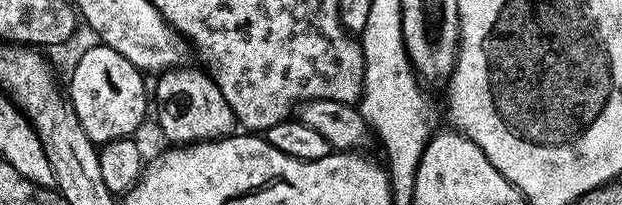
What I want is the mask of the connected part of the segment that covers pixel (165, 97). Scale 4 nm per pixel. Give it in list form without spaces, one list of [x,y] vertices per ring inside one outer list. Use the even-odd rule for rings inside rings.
[[[182,65],[160,72],[157,99],[155,95],[155,111],[157,107],[157,123],[161,126],[162,133],[173,145],[206,143],[212,139],[223,139],[226,135],[234,134],[238,126],[237,118],[231,105],[227,105],[227,97],[223,97],[212,74],[204,70],[196,71],[189,66]]]

